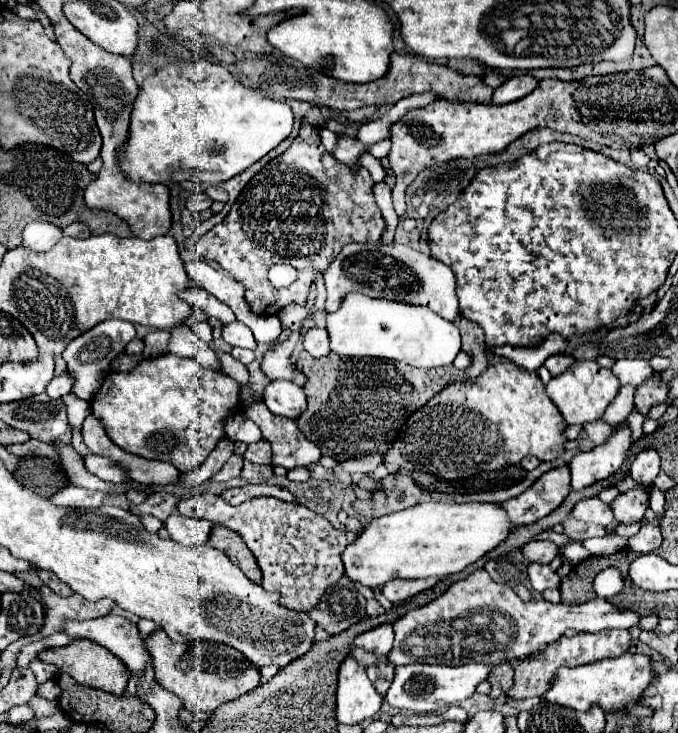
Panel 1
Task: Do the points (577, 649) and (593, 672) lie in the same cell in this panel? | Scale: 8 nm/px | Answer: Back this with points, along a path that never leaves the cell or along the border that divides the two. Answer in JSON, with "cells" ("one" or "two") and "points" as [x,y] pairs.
{"cells":"two","points":[[543,698],[559,668],[563,666],[579,667],[580,665],[587,665],[602,659],[621,657],[628,652]]}

